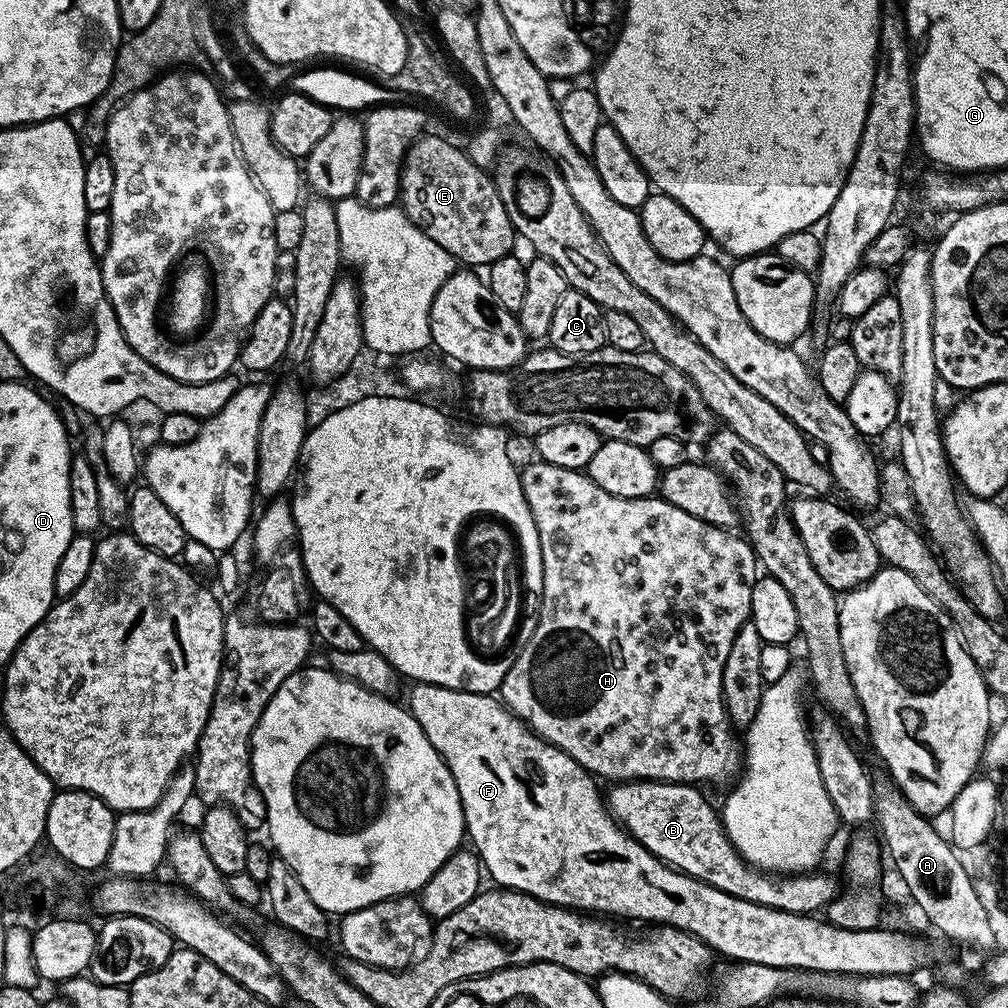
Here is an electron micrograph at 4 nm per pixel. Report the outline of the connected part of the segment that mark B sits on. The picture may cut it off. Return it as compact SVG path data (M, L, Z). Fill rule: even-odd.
M630 780L613 783L609 788L612 788L606 792L609 812L650 854L695 880L734 894L734 898L783 912L816 914L827 909L841 891L842 884L821 870L807 874L769 874L753 870L724 833L721 813L712 809L699 787L658 780Z

